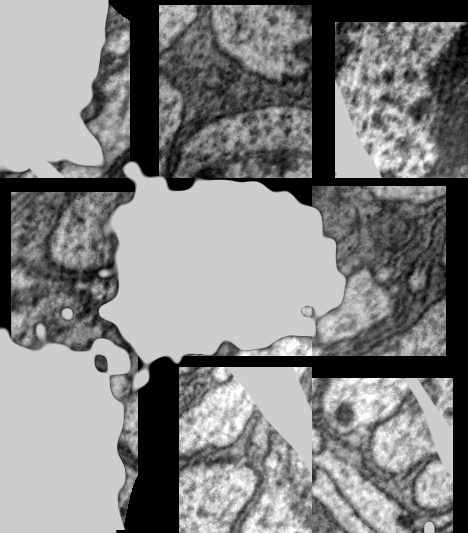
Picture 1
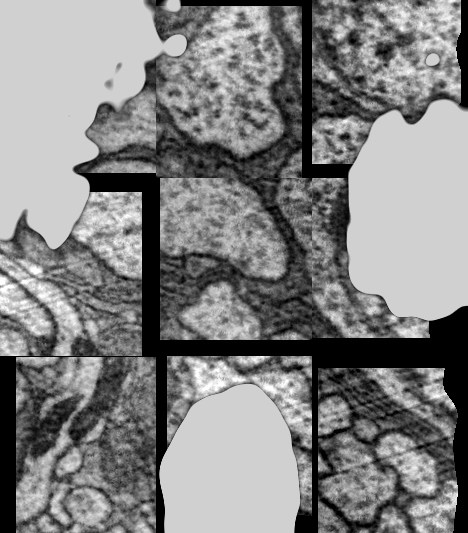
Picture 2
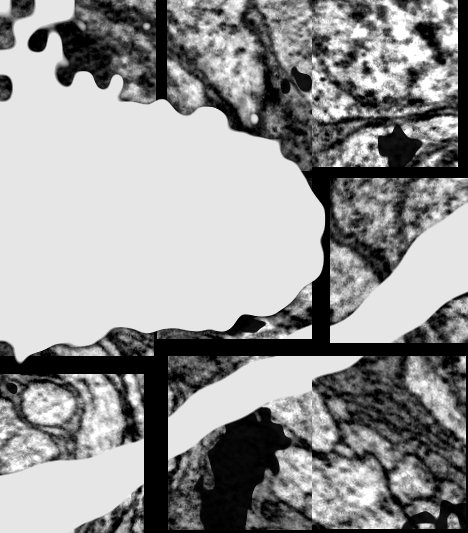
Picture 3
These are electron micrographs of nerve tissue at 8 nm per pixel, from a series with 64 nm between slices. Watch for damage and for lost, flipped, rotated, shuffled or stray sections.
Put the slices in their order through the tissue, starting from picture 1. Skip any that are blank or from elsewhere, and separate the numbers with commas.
1, 3, 2

